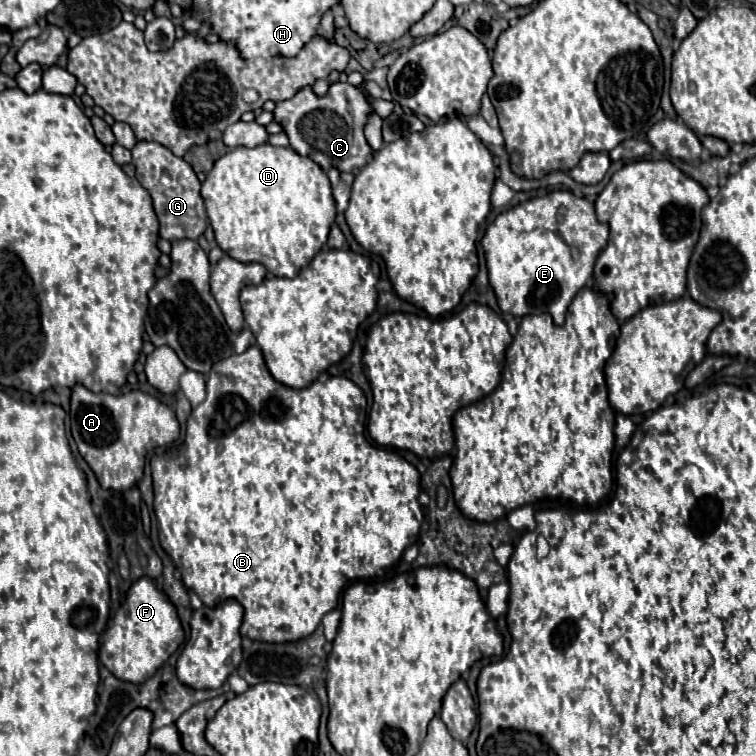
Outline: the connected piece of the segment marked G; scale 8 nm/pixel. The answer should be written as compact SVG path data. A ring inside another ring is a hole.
M137 142L131 154L133 154L133 164L137 168L137 180L153 200L153 208L161 226L159 236L171 242L183 238L197 240L207 228L207 212L203 206L203 196L199 192L201 184L191 164L187 164L183 158L175 156L169 148L157 142Z

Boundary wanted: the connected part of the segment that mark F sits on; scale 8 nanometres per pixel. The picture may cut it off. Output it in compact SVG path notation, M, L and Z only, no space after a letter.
M143 576L127 590L125 602L119 606L109 626L101 634L99 658L103 666L119 680L141 684L161 668L161 664L183 644L183 640L185 630L175 604L165 592L157 590L149 576Z

